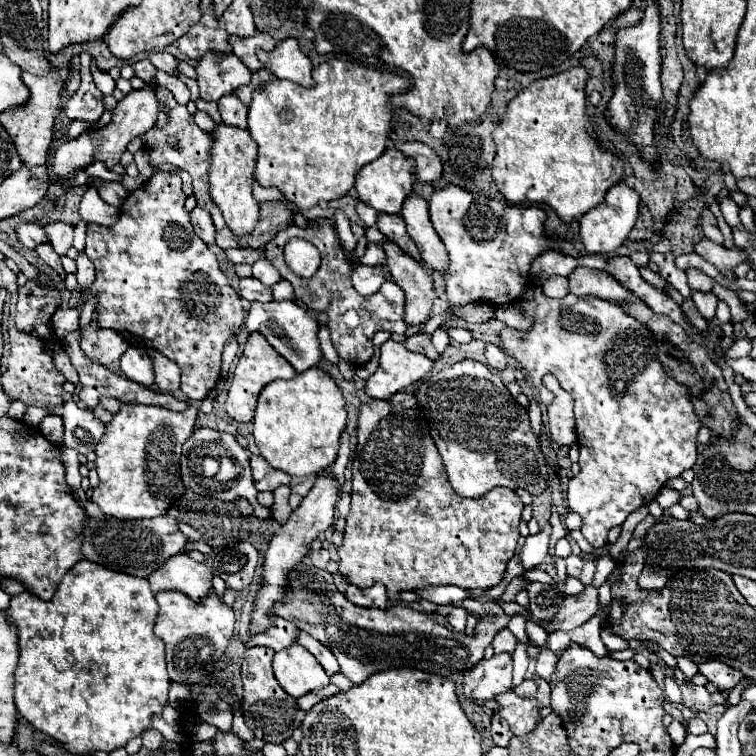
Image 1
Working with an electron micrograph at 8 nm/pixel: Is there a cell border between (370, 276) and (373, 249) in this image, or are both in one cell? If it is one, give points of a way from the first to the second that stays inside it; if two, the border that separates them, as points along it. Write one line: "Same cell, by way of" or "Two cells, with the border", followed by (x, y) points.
Two cells, with the border (359, 264), (368, 266), (384, 266)

